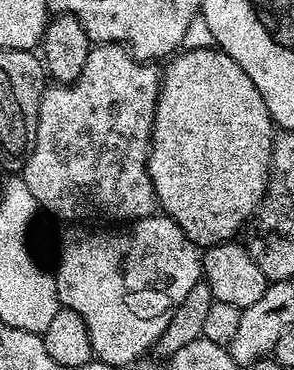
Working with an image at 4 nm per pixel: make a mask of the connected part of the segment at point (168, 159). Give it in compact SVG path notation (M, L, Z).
M217 48L187 49L185 52L175 53L169 59L168 65L170 67L161 75L162 89L158 92L154 131L150 137L148 172L154 185L154 197L161 213L165 217L171 218L199 248L209 248L221 242L231 241L230 230L235 230L238 227L240 216L246 214L248 207L254 206L254 198L261 197L261 194L265 192L269 180L276 127L260 92L256 92L256 84L252 84L252 80L248 80L248 72L244 72L244 68L240 68L240 64L236 64L236 60L232 60L232 56L228 56L222 50Z

